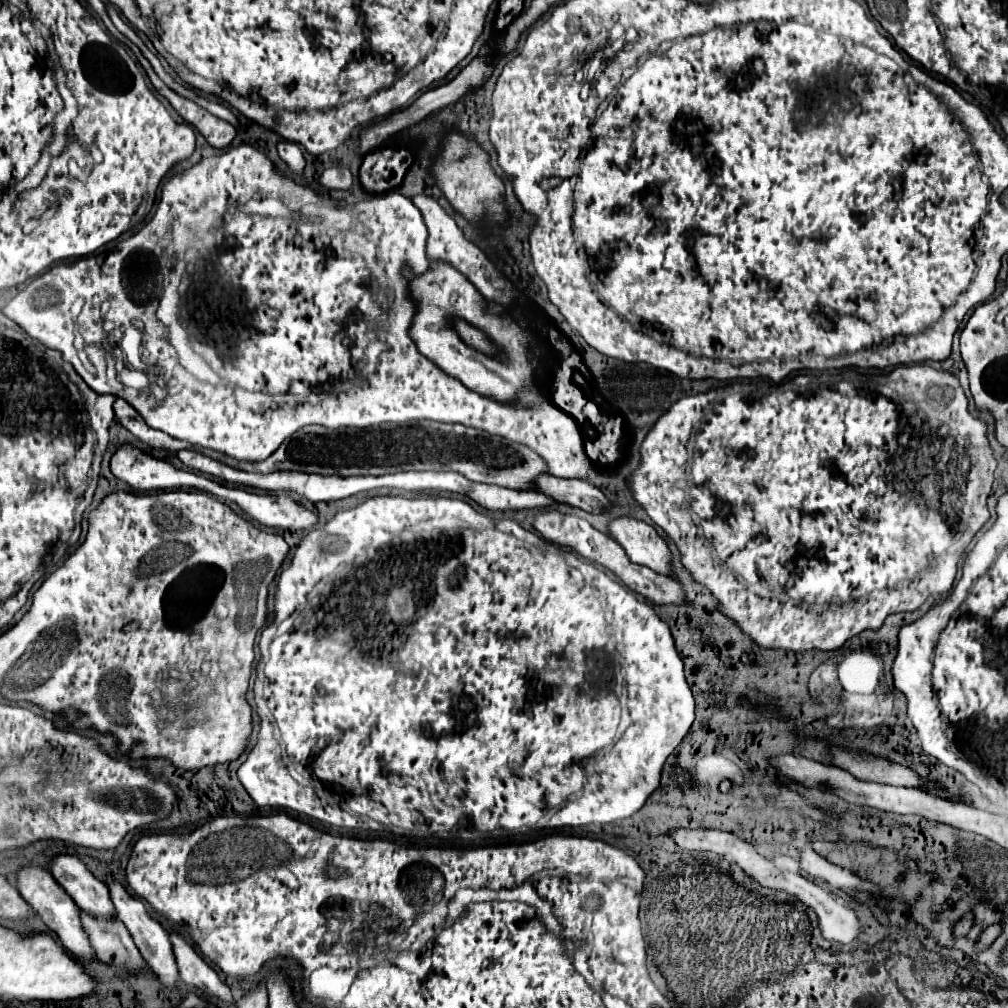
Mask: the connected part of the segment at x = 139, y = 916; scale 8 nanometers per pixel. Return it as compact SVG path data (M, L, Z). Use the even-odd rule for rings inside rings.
M108 882L106 886L108 886L108 890L110 890L110 900L114 902L116 914L118 914L118 918L124 922L124 926L130 930L130 936L134 938L134 944L138 946L142 958L146 958L146 962L150 962L150 968L158 974L158 978L160 978L166 986L174 986L176 980L178 980L178 968L176 968L174 952L172 952L170 940L168 940L168 932L160 926L158 920L154 920L154 918L148 914L148 910L146 910L146 906L142 904L142 900L130 896L122 884L118 884L118 882Z

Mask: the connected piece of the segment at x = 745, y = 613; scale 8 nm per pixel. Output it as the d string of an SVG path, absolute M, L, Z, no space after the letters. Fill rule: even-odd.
M926 364L904 366L886 376L848 370L844 374L822 372L794 376L784 380L782 384L772 384L768 380L742 380L738 384L710 390L706 394L686 396L672 404L672 408L654 424L640 448L640 454L642 464L632 476L634 498L644 506L654 524L658 524L676 542L678 550L682 552L682 564L702 586L706 586L720 600L722 612L728 618L736 620L742 632L746 632L756 644L796 652L812 648L836 650L848 638L860 634L862 630L880 628L890 614L912 612L928 596L948 594L956 576L960 556L972 542L974 534L990 518L986 500L990 496L996 470L996 458L992 456L986 438L986 424L968 412L968 400L960 388L958 378L950 372L936 370ZM918 384L936 384L936 398L928 400L926 396L926 402L922 402L922 396L914 394L914 388ZM692 434L696 434L694 446L690 442ZM676 486L678 490L682 486L682 492L676 494Z

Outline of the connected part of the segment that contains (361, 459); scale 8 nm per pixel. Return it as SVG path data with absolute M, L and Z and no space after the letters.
M422 420L422 422L386 422L378 426L368 428L336 428L330 430L326 426L310 424L300 430L296 430L290 438L282 442L282 446L270 454L262 462L236 462L236 458L230 458L226 464L238 470L246 472L274 472L274 470L300 470L300 472L314 472L314 474L336 474L336 476L380 476L380 474L394 474L394 472L406 472L406 470L440 470L440 472L458 472L464 474L468 480L484 482L484 484L498 484L514 490L532 490L530 482L538 478L538 474L546 474L548 466L542 462L542 456L534 454L528 446L522 446L518 442L510 442L500 436L490 436L488 432L468 428L462 424L446 424L446 422L434 422L434 420Z

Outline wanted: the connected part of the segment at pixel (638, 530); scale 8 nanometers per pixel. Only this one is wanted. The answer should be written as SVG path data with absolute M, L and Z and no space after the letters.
M614 518L608 528L612 538L620 542L632 562L648 566L658 574L672 576L670 548L650 524L634 518Z

